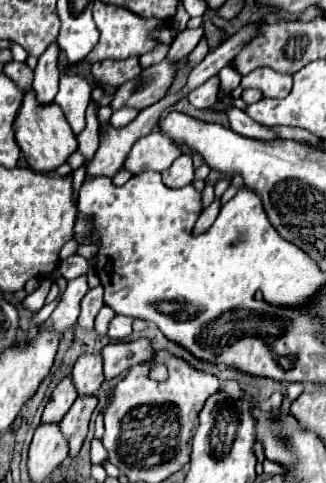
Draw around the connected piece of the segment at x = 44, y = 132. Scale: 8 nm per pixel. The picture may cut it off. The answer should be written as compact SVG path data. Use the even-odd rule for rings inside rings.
M34 92L24 94L24 102L22 102L22 108L16 118L16 140L22 148L26 162L30 164L30 168L34 168L36 172L42 172L42 174L54 172L78 148L78 140L74 136L74 132L70 130L70 126L66 124L62 110L56 104L38 106Z

